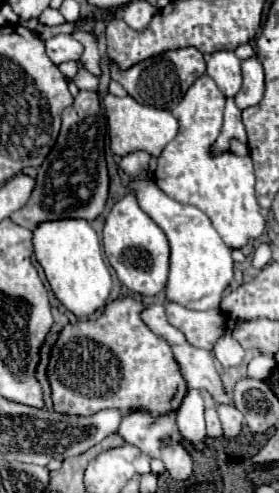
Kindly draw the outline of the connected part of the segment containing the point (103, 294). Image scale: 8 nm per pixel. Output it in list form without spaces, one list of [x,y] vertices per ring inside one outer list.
[[[85,219],[43,221],[33,229],[33,249],[55,297],[77,317],[103,307],[111,293],[111,273],[101,257],[99,237]]]

